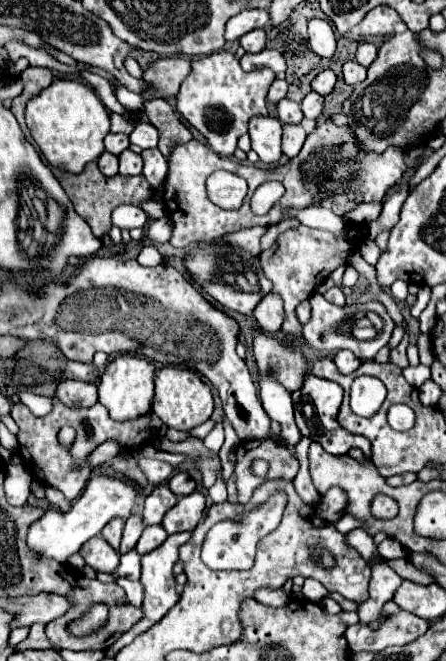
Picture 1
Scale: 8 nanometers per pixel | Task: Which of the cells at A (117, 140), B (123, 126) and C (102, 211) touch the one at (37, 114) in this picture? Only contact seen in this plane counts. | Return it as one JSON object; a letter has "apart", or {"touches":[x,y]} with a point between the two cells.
{"A":{"touches":[103,141]},"B":{"touches":[109,122]},"C":{"touches":[73,172]}}

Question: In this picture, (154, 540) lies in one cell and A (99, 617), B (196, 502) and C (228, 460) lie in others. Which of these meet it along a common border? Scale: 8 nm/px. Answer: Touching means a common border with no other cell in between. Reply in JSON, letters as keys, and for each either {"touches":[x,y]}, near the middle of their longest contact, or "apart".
{"A":"apart","B":{"touches":[164,529]},"C":"apart"}

